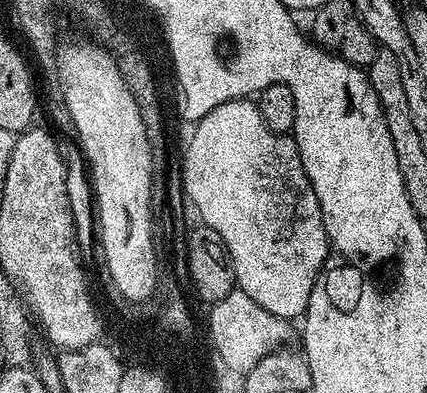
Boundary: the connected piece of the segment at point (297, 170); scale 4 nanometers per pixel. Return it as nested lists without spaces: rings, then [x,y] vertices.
[[[253,99],[219,103],[215,111],[207,111],[192,129],[183,171],[188,204],[197,208],[204,225],[219,231],[233,264],[236,288],[251,295],[251,299],[255,299],[263,311],[271,311],[271,315],[300,318],[311,299],[317,276],[329,258],[329,236],[296,141],[292,136],[269,130]]]

